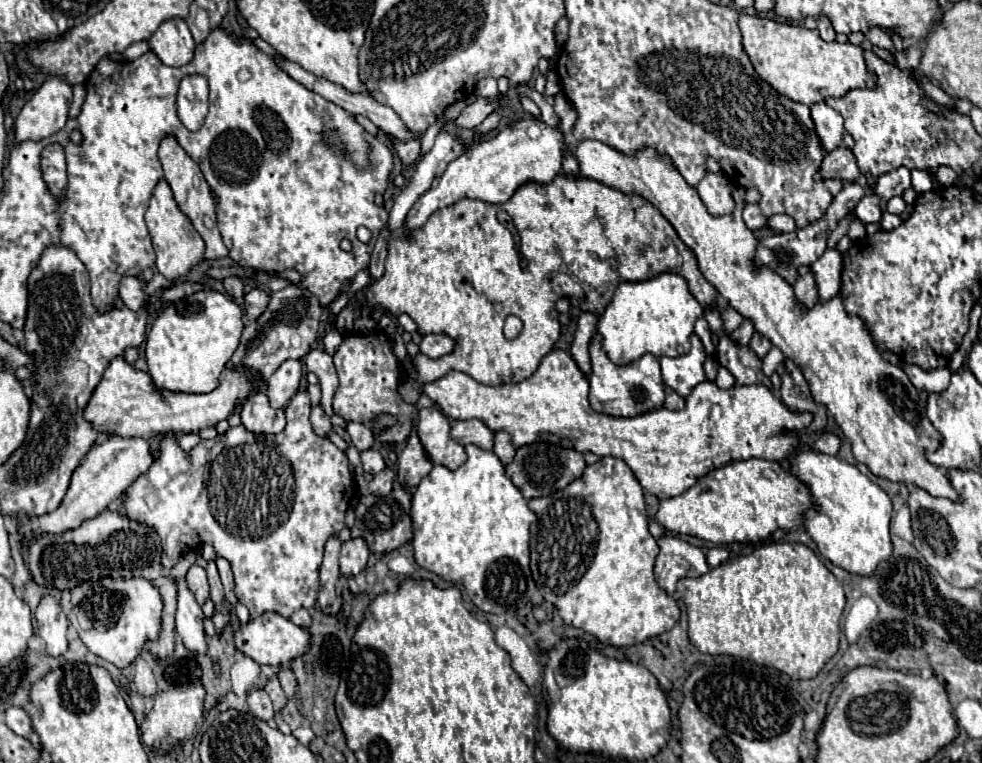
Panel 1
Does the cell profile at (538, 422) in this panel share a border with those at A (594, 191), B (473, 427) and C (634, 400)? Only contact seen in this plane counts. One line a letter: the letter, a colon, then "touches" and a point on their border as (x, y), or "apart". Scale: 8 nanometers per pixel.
A: touches (489, 384)
B: touches (479, 419)
C: touches (608, 413)

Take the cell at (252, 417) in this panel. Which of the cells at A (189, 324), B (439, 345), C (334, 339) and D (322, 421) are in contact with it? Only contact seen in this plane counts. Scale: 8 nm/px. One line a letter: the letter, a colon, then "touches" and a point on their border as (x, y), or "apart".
A: apart
B: apart
C: apart
D: apart

